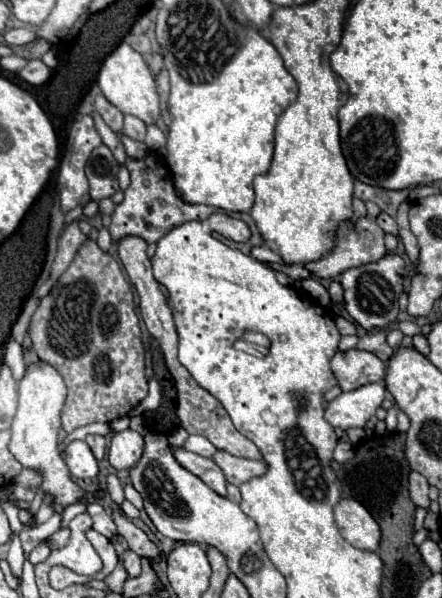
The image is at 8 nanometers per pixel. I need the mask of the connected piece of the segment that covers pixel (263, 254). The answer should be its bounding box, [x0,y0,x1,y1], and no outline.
[250,246,282,262]

